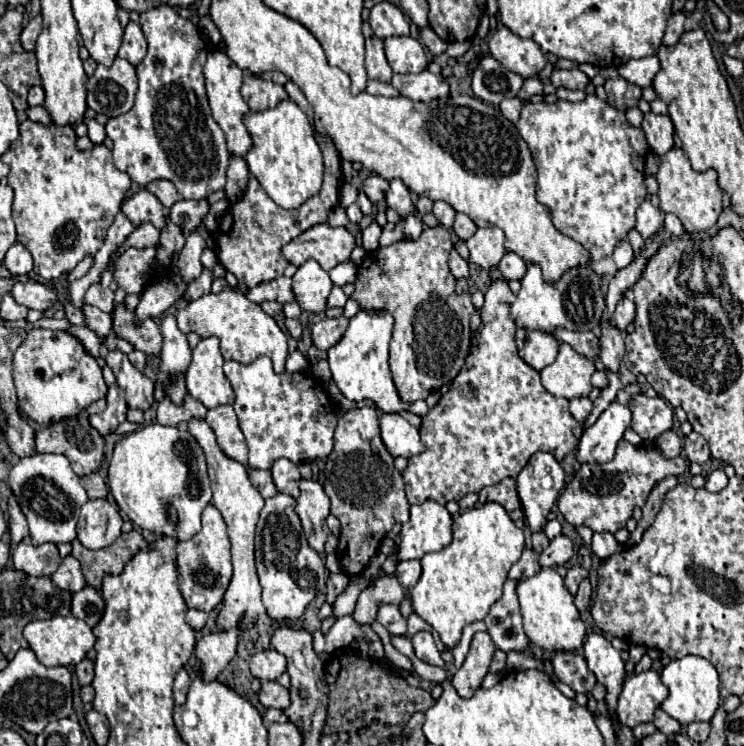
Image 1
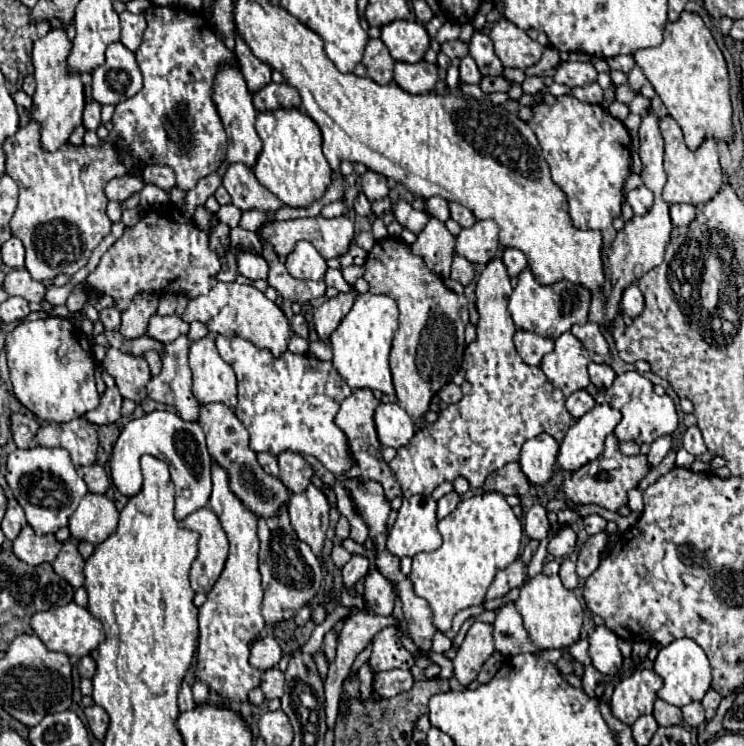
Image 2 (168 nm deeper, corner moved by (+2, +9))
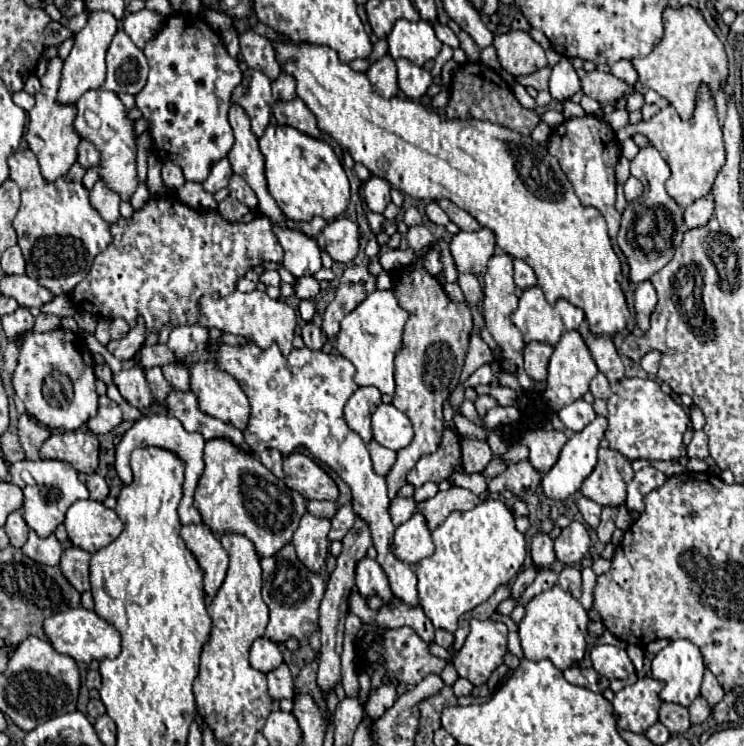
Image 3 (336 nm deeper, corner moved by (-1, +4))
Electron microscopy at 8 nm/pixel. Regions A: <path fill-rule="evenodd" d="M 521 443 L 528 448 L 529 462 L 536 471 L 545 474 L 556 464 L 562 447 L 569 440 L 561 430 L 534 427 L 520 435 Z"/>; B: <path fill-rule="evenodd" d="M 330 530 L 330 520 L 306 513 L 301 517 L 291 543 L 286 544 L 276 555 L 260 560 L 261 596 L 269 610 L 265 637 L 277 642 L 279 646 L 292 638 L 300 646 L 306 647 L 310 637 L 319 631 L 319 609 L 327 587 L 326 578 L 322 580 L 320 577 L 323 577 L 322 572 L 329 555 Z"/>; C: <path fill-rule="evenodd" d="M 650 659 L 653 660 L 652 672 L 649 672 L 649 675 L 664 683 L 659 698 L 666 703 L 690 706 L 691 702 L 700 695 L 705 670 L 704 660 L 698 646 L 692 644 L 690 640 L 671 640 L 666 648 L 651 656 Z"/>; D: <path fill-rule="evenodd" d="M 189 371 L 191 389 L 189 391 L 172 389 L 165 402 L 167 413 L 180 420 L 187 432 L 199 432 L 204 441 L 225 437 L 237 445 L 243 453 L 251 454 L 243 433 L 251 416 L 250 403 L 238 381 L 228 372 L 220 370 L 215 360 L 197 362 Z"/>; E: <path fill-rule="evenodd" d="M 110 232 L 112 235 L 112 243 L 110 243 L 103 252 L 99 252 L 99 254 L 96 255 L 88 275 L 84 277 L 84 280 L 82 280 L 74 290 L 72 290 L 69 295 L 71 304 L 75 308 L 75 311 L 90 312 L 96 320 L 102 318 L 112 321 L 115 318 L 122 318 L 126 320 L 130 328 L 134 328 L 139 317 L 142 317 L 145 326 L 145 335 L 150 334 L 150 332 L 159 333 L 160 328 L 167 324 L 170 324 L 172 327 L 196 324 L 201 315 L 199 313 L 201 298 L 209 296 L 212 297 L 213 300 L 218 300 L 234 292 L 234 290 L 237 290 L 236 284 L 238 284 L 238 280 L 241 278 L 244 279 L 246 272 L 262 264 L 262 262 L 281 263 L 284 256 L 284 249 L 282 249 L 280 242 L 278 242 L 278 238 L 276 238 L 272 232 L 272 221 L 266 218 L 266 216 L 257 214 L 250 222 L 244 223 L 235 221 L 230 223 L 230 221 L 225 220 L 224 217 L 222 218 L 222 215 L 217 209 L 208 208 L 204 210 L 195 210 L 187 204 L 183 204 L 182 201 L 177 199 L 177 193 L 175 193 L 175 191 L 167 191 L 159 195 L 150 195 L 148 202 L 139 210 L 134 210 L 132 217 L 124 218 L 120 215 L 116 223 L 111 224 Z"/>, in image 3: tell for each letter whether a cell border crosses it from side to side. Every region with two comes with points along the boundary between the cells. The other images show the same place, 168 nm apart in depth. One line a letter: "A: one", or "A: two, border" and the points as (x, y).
A: one
B: two, border (292, 543), (297, 558), (311, 571), (321, 573)
C: one
D: two, border (190, 389), (197, 398), (197, 405), (205, 413), (221, 419), (242, 431)
E: one

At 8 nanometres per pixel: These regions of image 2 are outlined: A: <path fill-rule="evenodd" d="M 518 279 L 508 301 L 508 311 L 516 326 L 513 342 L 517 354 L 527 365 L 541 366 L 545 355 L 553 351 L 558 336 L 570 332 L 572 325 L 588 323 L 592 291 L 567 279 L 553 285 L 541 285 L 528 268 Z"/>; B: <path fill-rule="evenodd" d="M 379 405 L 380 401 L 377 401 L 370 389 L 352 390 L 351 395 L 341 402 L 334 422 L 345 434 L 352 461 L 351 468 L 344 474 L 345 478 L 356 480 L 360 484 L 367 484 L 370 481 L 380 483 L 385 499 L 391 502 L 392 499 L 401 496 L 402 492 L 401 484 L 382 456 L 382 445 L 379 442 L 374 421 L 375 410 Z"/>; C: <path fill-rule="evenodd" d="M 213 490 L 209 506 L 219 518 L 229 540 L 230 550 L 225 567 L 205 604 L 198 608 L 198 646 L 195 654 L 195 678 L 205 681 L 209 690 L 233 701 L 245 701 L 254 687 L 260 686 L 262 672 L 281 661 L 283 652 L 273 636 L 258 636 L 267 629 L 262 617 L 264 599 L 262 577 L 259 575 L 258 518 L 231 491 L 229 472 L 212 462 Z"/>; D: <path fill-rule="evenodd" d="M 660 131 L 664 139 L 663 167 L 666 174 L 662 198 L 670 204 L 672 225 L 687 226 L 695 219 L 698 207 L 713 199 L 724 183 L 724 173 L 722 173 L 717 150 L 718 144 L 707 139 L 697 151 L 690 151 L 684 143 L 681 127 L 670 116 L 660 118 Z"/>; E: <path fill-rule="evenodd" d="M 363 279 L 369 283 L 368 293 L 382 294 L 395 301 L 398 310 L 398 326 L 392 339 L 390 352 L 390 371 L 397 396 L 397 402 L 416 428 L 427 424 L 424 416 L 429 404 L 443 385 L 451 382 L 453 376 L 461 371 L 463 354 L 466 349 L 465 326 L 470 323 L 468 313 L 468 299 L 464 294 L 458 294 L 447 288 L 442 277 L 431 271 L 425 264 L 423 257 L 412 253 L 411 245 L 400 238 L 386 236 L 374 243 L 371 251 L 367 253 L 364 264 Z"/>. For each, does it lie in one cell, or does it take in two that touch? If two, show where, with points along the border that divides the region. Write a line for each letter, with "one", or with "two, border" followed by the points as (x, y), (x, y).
A: two, border (516, 328), (532, 330), (542, 336), (554, 339)
B: one
C: two, border (258, 638), (249, 646), (247, 660), (254, 668), (262, 671)
D: two, border (670, 204), (686, 202), (696, 209)
E: one

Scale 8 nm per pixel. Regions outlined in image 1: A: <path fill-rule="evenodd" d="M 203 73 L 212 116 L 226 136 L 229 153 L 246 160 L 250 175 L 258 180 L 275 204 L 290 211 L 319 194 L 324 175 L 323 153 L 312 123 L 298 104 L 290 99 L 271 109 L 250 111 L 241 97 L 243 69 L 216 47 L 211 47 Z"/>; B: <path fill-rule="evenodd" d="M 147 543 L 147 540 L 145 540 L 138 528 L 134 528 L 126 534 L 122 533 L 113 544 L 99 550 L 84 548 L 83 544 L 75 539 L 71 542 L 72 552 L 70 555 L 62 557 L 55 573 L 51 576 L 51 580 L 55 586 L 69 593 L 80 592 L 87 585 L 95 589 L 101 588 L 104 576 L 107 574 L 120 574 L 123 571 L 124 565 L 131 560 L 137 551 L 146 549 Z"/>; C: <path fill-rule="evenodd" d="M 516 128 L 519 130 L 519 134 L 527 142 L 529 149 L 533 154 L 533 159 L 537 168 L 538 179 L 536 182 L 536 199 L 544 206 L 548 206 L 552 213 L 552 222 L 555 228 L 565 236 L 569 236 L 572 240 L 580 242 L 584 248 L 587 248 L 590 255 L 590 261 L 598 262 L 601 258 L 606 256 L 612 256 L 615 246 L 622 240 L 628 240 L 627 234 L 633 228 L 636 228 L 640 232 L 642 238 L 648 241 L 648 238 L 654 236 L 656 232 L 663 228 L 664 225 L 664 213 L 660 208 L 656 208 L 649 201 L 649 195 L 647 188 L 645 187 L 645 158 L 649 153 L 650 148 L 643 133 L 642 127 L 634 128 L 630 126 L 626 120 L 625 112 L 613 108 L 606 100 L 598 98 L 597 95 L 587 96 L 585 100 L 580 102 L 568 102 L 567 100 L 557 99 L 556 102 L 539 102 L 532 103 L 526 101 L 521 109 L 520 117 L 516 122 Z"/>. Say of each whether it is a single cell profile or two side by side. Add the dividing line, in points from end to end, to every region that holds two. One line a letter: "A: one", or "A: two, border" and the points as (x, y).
A: two, border (249, 110), (243, 117), (243, 122), (252, 140), (252, 146), (244, 159)
B: two, border (70, 555), (79, 563), (82, 575), (88, 584)
C: two, border (648, 198), (636, 208), (635, 227)

